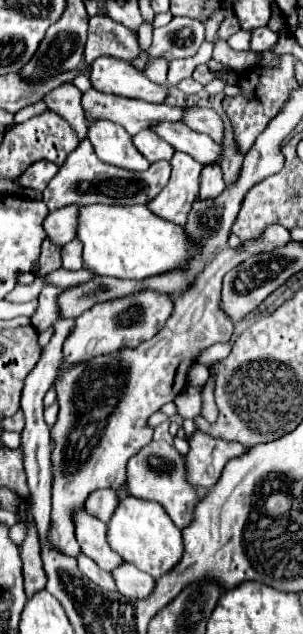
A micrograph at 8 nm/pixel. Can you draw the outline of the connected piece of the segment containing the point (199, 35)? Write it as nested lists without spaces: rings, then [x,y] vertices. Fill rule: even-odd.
[[[173,18],[167,26],[153,30],[153,44],[149,50],[139,52],[131,64],[145,72],[145,66],[155,58],[189,58],[195,56],[199,46],[205,40],[205,26],[199,20],[191,18]]]

